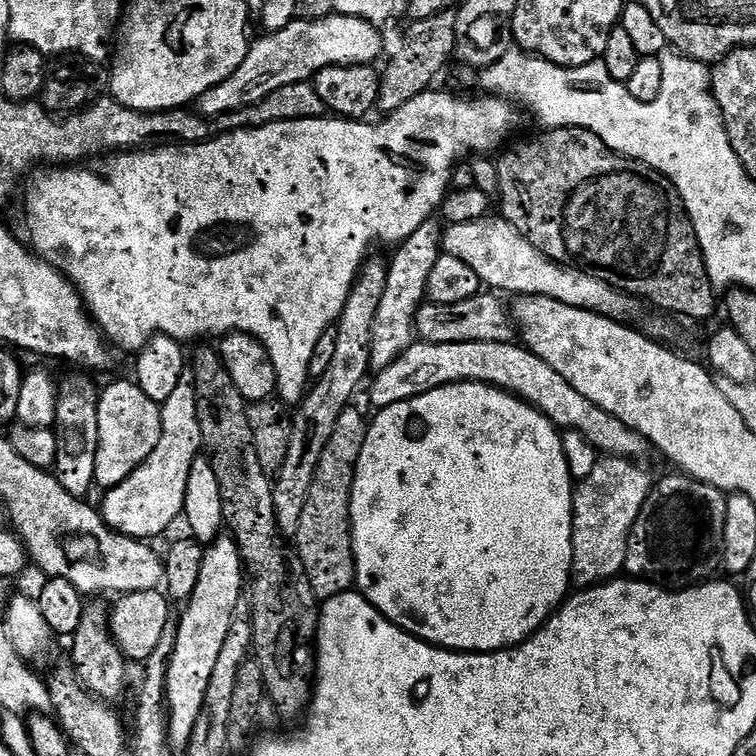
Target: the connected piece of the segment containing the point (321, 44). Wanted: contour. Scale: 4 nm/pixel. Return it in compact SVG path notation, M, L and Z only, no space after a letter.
M333 14L321 20L297 18L282 30L261 35L261 40L253 39L246 58L242 58L242 66L238 66L226 82L218 82L218 86L200 96L199 115L215 118L225 116L227 112L237 112L240 108L262 102L262 98L274 90L282 90L282 86L311 81L316 73L330 66L372 64L380 56L380 32L377 25L353 16Z

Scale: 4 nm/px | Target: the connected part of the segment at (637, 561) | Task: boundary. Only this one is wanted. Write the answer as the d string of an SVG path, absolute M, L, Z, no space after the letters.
M675 475L659 481L642 506L628 539L624 572L659 588L683 590L711 581L721 571L728 496L690 476Z

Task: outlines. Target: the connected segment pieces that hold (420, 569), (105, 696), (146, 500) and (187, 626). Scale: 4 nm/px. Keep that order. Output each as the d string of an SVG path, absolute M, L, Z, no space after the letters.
M465 382L465 383L463 383L463 384L447 384L447 385L446 385L446 386L442 386L442 387L441 387L441 388L435 388L435 389L434 389L434 390L430 390L430 391L429 391L429 392L427 392L427 393L426 393L426 394L422 394L422 395L421 395L421 396L415 396L415 397L414 397L414 398L410 398L410 399L409 399L409 400L407 400L407 401L406 401L406 402L398 402L398 403L397 403L397 404L395 404L395 405L394 405L394 406L390 406L390 407L389 407L389 408L382 408L382 409L379 409L379 411L377 411L377 412L376 412L376 413L375 413L375 415L376 415L376 417L374 417L374 418L373 418L373 417L371 417L371 420L370 420L370 423L369 423L369 425L368 425L368 433L367 433L367 434L366 434L366 446L362 446L362 454L361 454L361 455L360 455L360 457L359 457L359 458L358 458L358 466L357 466L357 467L356 467L356 477L355 477L355 478L354 478L354 486L353 486L353 487L352 487L352 549L353 549L353 550L354 550L354 554L355 554L355 555L356 555L356 582L355 582L355 587L356 587L356 588L357 588L357 589L358 589L358 591L359 591L359 593L360 593L360 595L361 595L361 596L364 596L364 597L365 597L365 598L366 598L366 599L367 599L367 600L368 600L368 601L370 601L370 602L371 602L371 604L373 604L373 605L374 605L374 607L375 607L375 608L377 608L377 610L378 610L378 611L379 611L379 612L380 612L380 613L381 613L381 614L383 614L383 616L384 616L384 617L386 617L386 619L387 619L387 620L388 620L388 621L390 621L390 622L391 622L391 623L392 623L392 624L396 624L396 625L398 625L398 627L400 627L400 629L402 629L402 630L403 630L403 632L409 632L409 634L411 634L411 636L416 636L416 637L418 637L418 638L419 638L419 639L420 639L420 640L424 640L424 641L426 641L426 643L427 643L427 644L434 644L434 645L436 645L436 647L438 647L438 648L447 648L447 649L449 649L449 650L451 650L451 651L454 651L454 652L500 652L500 651L501 651L501 650L503 650L503 648L515 648L515 647L516 647L516 645L518 645L518 644L523 644L523 643L524 643L524 641L525 641L525 640L527 640L527 639L528 639L528 637L530 637L530 636L532 636L532 635L534 635L534 633L536 633L536 632L537 632L537 631L538 631L538 629L539 629L539 628L543 628L543 627L544 627L544 625L545 625L545 624L547 624L547 622L548 622L548 618L549 618L549 616L551 616L551 615L553 615L553 613L555 613L555 612L556 612L556 611L557 611L557 609L559 609L559 607L560 607L560 605L561 605L561 604L563 604L563 603L564 603L564 601L565 601L565 599L566 599L566 597L567 597L567 596L568 596L568 595L569 595L569 592L570 592L570 581L571 581L571 578L572 578L572 494L573 494L573 491L574 491L574 481L573 481L573 478L572 478L572 475L571 475L571 474L570 474L570 470L569 470L569 469L568 469L568 467L567 467L567 466L566 466L566 454L565 454L565 453L564 453L564 451L563 451L563 450L562 450L562 432L561 432L561 429L559 429L559 428L557 428L557 427L556 427L556 425L554 425L554 424L552 424L552 423L550 423L550 422L549 422L549 421L548 421L548 419L546 419L546 417L544 417L544 415L543 415L543 414L541 414L541 412L539 412L539 411L538 411L538 410L537 410L537 409L536 409L536 408L534 408L534 407L532 407L532 405L530 405L530 404L526 404L526 403L524 403L524 401L523 401L523 400L521 400L521 399L520 399L520 397L519 397L519 396L513 396L513 395L512 395L512 393L510 393L510 392L503 392L503 391L502 391L502 390L501 390L501 389L500 389L500 388L493 388L493 387L492 387L492 385L491 385L491 384L469 384L469 383L467 383L467 382Z
M92 598L85 603L82 610L82 622L78 622L78 630L70 637L72 644L71 667L76 677L98 700L116 702L128 684L129 661L125 660L110 627L110 608L103 604L103 599Z
M184 375L182 382L178 382L178 387L166 398L166 402L160 405L160 417L162 418L162 434L158 438L158 446L154 446L154 454L142 462L118 486L107 489L104 495L104 508L102 515L109 528L113 532L119 532L122 536L133 536L135 540L152 542L155 536L160 536L172 523L181 519L184 511L184 499L186 498L186 482L190 482L190 466L201 455L204 448L202 438L202 426L198 422L198 406L196 405L196 386L192 383L191 375Z
M221 534L204 549L198 586L194 586L194 594L183 605L184 613L180 618L178 616L176 625L176 641L165 680L168 742L173 753L184 754L188 751L198 714L202 714L202 702L206 702L206 686L210 686L218 653L226 643L226 633L230 630L236 608L242 603L240 591L243 588L245 591L244 559L240 557L231 535Z

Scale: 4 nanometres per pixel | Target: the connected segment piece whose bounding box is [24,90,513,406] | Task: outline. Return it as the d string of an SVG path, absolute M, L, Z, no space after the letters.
M436 91L418 94L406 102L406 106L387 113L381 124L343 118L274 122L261 128L239 128L236 132L227 132L225 136L216 136L205 144L181 144L179 148L149 147L147 150L108 154L103 157L104 165L100 168L104 176L99 176L92 168L80 168L84 166L52 166L37 171L40 173L33 178L24 196L24 216L28 219L28 236L32 239L30 248L47 264L53 264L76 287L76 291L84 297L84 307L88 309L89 316L96 321L97 328L104 333L105 341L113 349L139 353L157 334L189 342L199 336L220 338L230 332L245 332L266 346L270 362L274 362L279 399L285 405L295 406L304 399L310 387L310 358L314 358L314 346L318 346L318 338L322 338L324 331L340 319L342 306L346 306L346 298L350 298L350 290L356 284L356 276L370 255L368 247L376 239L398 246L410 238L418 226L433 219L450 191L452 172L458 161L466 157L467 152L492 154L488 152L494 151L512 128L513 105L499 95L484 94L481 100L468 100L472 98L461 98L451 91Z

